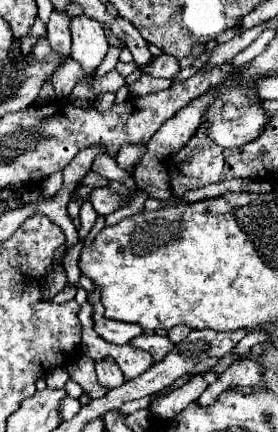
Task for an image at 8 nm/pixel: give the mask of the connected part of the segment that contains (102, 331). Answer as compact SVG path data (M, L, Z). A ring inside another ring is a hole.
M95 288L95 292L89 296L89 302L93 306L93 318L95 318L95 332L111 342L111 344L117 344L117 346L123 346L123 344L129 344L133 338L145 334L145 330L137 324L117 324L113 320L105 320L103 318L103 308L101 308L101 302L99 302L99 292Z

